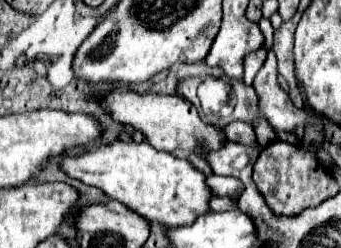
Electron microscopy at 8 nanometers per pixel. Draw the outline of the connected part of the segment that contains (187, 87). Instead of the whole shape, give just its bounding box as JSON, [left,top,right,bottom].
[177,77,203,113]

